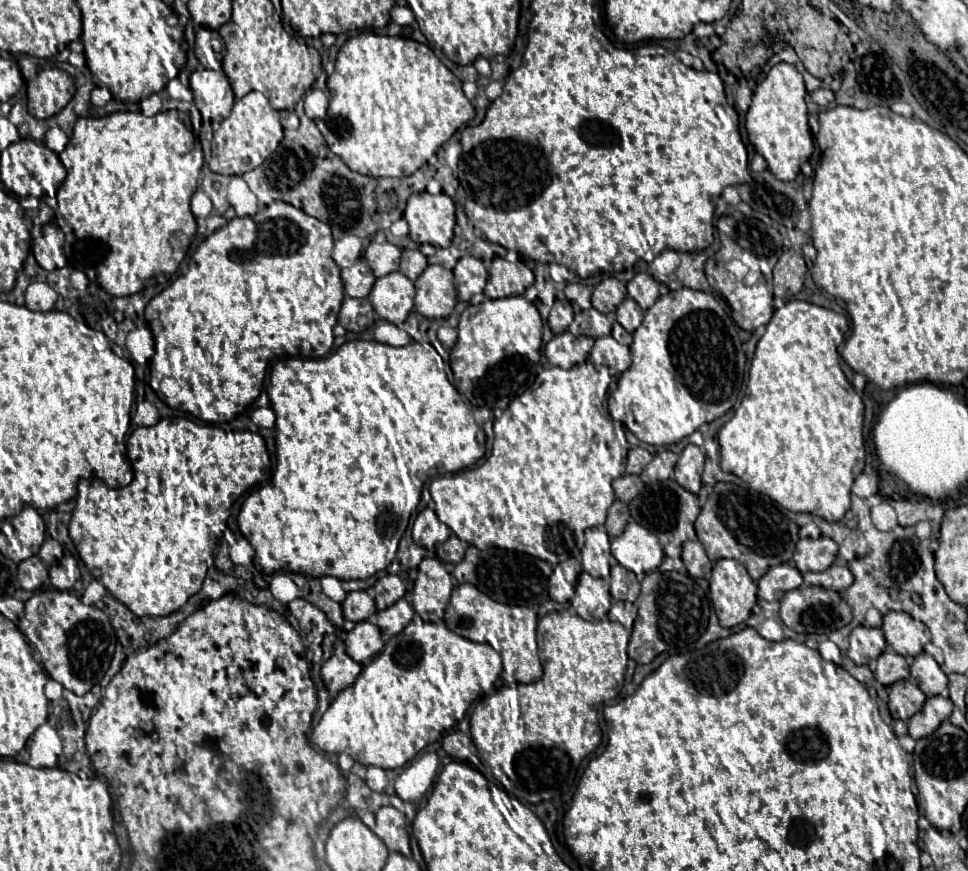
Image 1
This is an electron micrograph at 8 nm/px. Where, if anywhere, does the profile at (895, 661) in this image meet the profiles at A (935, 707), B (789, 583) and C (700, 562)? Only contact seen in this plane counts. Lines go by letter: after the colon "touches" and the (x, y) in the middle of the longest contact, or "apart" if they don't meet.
A: apart
B: apart
C: apart

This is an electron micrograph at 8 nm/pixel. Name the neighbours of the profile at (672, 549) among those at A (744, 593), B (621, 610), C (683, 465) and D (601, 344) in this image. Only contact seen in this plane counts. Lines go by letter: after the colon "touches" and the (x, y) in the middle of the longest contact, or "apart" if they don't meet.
A: apart
B: apart
C: touches (684, 487)
D: apart

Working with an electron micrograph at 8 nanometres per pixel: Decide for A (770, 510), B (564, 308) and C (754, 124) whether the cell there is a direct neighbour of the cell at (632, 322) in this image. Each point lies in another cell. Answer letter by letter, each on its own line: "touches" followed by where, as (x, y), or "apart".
A: apart
B: apart
C: apart

